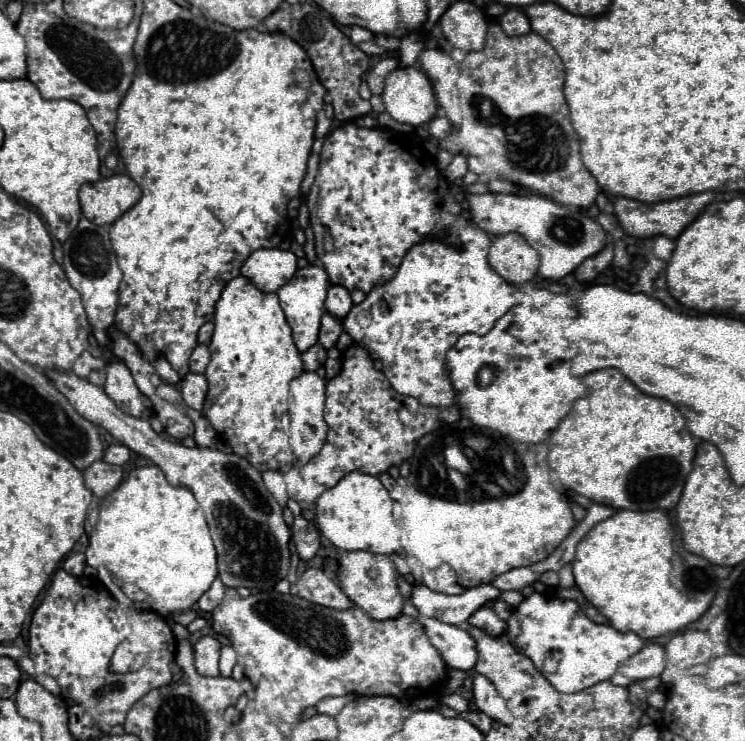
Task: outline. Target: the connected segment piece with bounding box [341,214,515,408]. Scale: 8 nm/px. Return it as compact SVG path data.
M445 214L445 216L441 216L441 218L437 220L437 224L435 224L435 228L433 228L433 240L423 240L423 242L415 244L413 248L409 248L409 252L403 256L403 262L401 262L401 266L399 266L397 274L395 274L389 282L377 284L377 286L367 294L367 298L365 298L361 304L355 304L355 306L349 310L349 314L341 320L343 330L345 330L357 344L369 348L367 350L373 359L383 362L383 374L387 376L387 380L391 382L391 386L393 386L399 394L413 396L413 398L417 398L417 400L419 400L421 404L425 404L425 406L437 406L437 408L451 408L451 406L455 406L455 390L453 390L451 380L449 380L449 374L447 374L447 370L445 370L445 354L447 354L447 350L453 348L455 342L459 340L459 336L467 334L467 332L473 332L473 334L479 334L479 336L481 336L481 334L487 334L487 332L493 328L493 324L495 324L503 314L507 314L509 308L515 306L515 286L507 284L497 272L491 270L491 266L489 266L489 262L487 262L489 246L491 246L489 234L487 234L483 228L479 228L475 222L471 222L471 220L467 220L467 218L463 218L463 216Z

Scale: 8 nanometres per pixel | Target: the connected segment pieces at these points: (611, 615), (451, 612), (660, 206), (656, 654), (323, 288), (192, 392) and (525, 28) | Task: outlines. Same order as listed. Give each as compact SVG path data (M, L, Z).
M617 510L611 518L595 524L579 540L573 560L575 584L619 632L635 632L645 640L679 632L687 624L697 622L707 612L715 598L717 578L711 562L687 552L675 538L679 538L679 530L665 510Z
M491 584L469 588L459 596L445 596L445 594L429 590L427 586L415 586L409 600L413 602L419 616L423 618L437 618L445 624L465 626L469 616L475 610L479 610L485 602L501 600L501 598L513 608L519 606L523 600L521 592L501 592Z
M713 192L691 194L691 196L657 202L657 204L643 204L643 202L637 202L631 198L617 198L615 200L615 216L617 216L621 228L625 230L625 234L629 234L629 236L651 238L651 236L663 234L663 236L675 240L679 236L679 232L683 232L683 228L687 228L687 224L691 224L691 220L695 220L695 216L701 214L701 210L711 202L711 198L713 198Z
M647 644L643 650L639 650L635 656L619 664L619 672L627 676L633 682L643 682L647 678L659 676L665 668L663 660L663 646L659 644Z
M305 266L299 272L295 272L295 276L283 286L279 288L277 296L281 300L281 308L287 316L287 322L293 330L293 340L299 352L309 350L313 344L317 344L317 336L319 336L319 328L321 328L321 316L325 314L325 296L327 296L327 288L329 288L329 278L323 266Z
M189 372L189 374L183 376L179 386L181 386L181 396L183 396L185 404L189 408L193 408L193 410L201 410L205 394L207 394L207 378L205 378L205 374Z
M519 8L507 10L499 18L499 24L507 36L521 36L521 34L527 34L531 30L531 26L527 24L527 18L523 16L523 12Z

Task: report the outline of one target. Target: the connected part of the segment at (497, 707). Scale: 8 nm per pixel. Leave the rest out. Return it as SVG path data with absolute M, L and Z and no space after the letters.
M483 674L473 676L473 700L481 712L491 716L493 720L499 720L503 724L513 722L513 714L507 710L505 700L497 694L491 680L487 680Z

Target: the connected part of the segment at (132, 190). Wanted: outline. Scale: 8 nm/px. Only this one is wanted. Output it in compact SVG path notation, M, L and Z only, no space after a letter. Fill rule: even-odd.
M113 174L93 184L83 184L79 190L81 210L85 218L103 226L113 224L127 208L139 202L139 186L125 174Z

